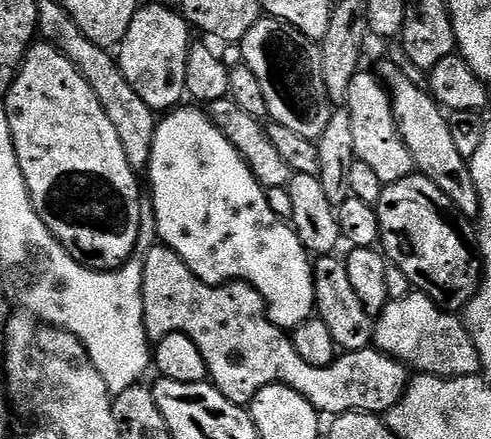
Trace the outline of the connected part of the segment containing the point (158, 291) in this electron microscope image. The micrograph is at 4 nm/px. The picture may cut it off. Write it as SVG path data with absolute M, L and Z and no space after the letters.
M156 245L144 259L143 280L141 281L141 301L143 302L143 329L148 340L158 341L167 335L184 335L201 349L210 382L229 401L240 405L250 404L258 391L274 383L283 383L289 389L301 393L305 401L315 406L316 411L327 417L344 415L350 411L363 411L367 415L386 416L388 411L401 401L407 391L409 368L393 357L384 355L372 345L360 351L345 351L324 367L308 365L297 349L293 349L288 332L273 325L265 314L263 299L247 283L232 281L222 285L203 283L173 253L173 249Z

